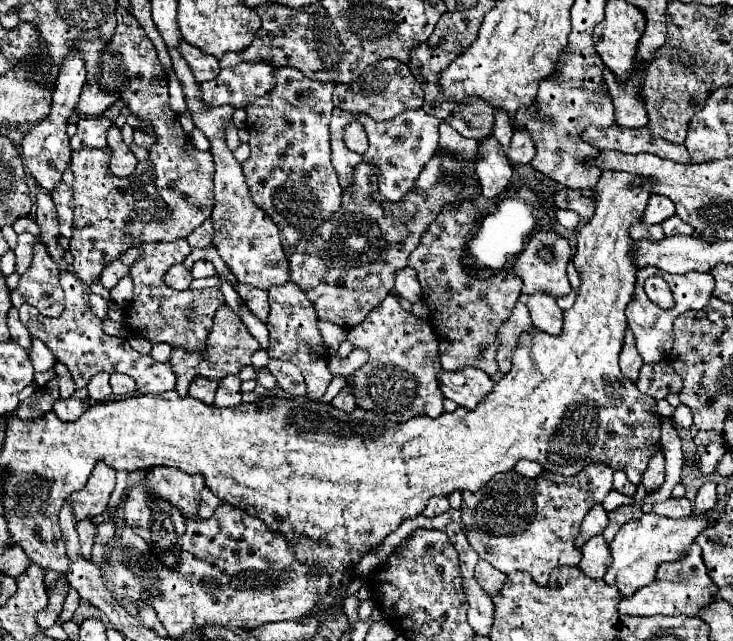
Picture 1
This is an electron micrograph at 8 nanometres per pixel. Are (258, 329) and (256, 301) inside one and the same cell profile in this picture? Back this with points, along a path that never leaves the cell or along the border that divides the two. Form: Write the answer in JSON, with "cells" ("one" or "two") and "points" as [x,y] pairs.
{"cells":"two","points":[[243,302],[245,302],[247,309],[255,317],[258,317],[263,323],[267,324]]}

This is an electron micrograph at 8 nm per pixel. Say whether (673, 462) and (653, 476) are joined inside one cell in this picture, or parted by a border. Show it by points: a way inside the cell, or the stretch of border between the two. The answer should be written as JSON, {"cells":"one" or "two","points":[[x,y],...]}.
{"cells":"two","points":[[648,494],[654,493],[655,491],[657,491],[657,489],[660,489],[661,485],[663,485],[664,483],[665,457],[662,451]]}

